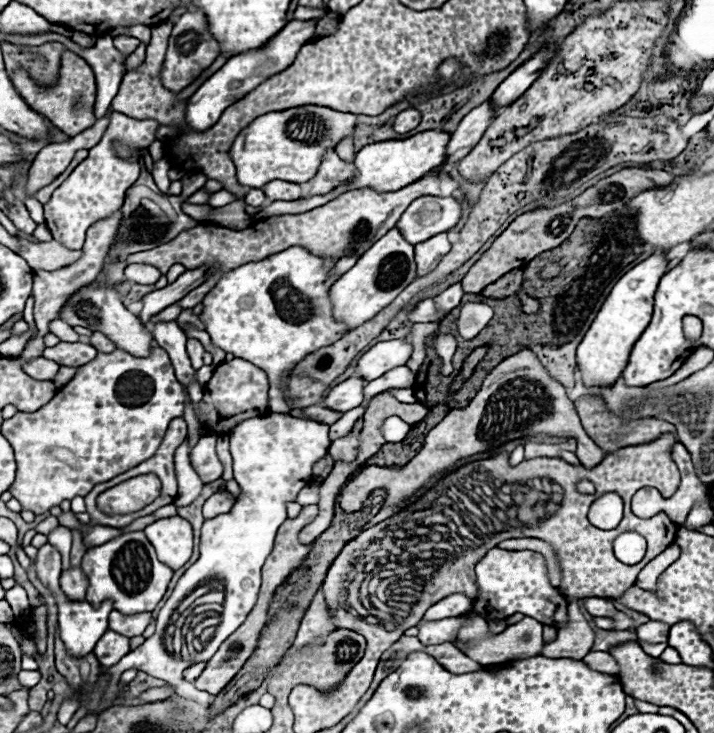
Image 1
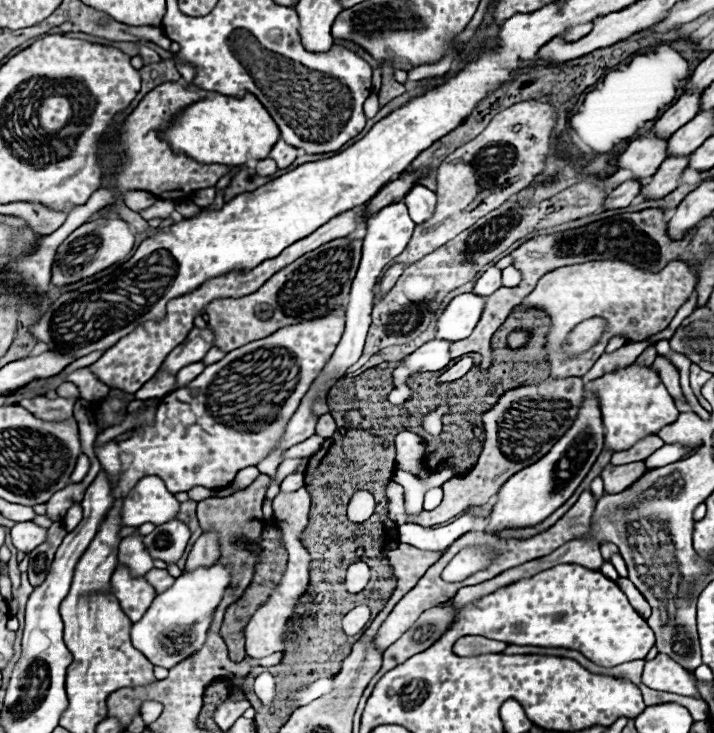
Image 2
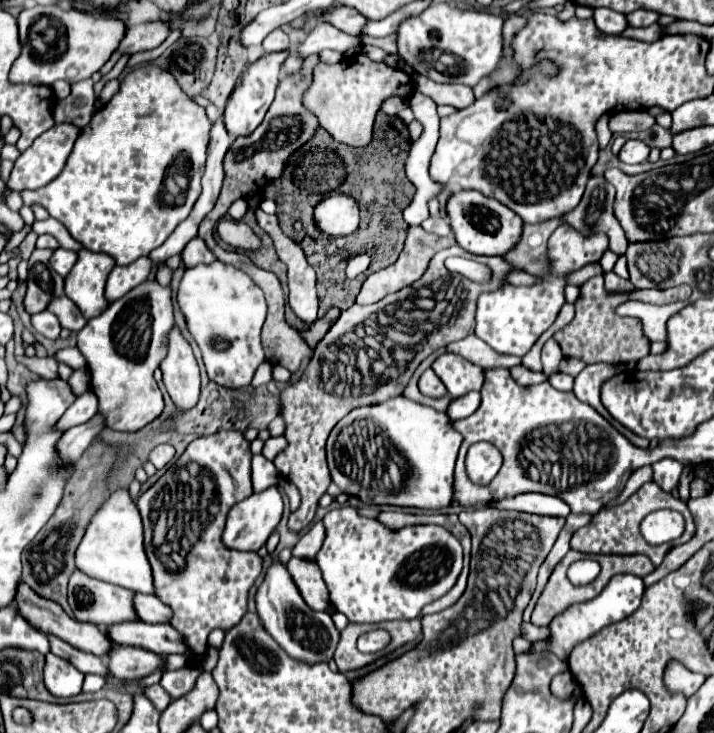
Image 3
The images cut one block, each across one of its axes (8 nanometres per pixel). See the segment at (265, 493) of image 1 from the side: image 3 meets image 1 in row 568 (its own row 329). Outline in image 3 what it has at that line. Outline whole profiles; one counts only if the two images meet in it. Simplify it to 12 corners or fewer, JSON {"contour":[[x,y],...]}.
{"contour":[[220,260],[184,270],[176,300],[208,378],[250,386],[266,300]]}

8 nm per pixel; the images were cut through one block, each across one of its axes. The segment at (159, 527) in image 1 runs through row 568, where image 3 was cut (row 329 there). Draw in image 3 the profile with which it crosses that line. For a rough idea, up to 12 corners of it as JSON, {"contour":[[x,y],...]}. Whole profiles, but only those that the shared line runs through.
{"contour":[[174,326],[160,364],[164,386],[180,412],[200,398],[200,370]]}

